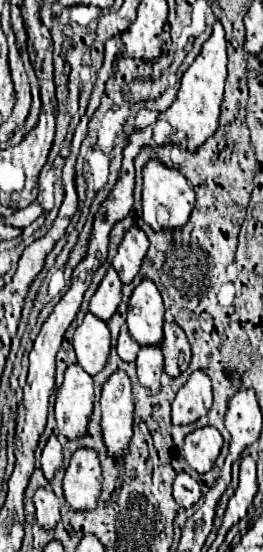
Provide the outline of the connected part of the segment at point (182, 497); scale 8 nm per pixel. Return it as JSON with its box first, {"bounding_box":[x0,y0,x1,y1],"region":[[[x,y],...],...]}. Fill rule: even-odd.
{"bounding_box":[173,472,201,508],"region":[[[181,472],[173,482],[173,498],[181,508],[191,508],[201,496],[199,482],[193,480],[189,474]]]}

